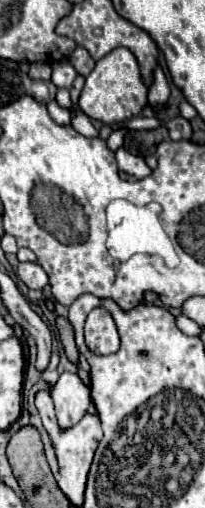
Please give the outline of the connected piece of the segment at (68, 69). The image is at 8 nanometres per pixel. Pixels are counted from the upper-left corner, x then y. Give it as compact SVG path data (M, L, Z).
M59 61L59 63L53 63L51 65L53 69L53 75L51 75L51 81L57 85L57 87L69 87L73 83L73 79L77 77L75 69L71 67L71 63L67 61Z

